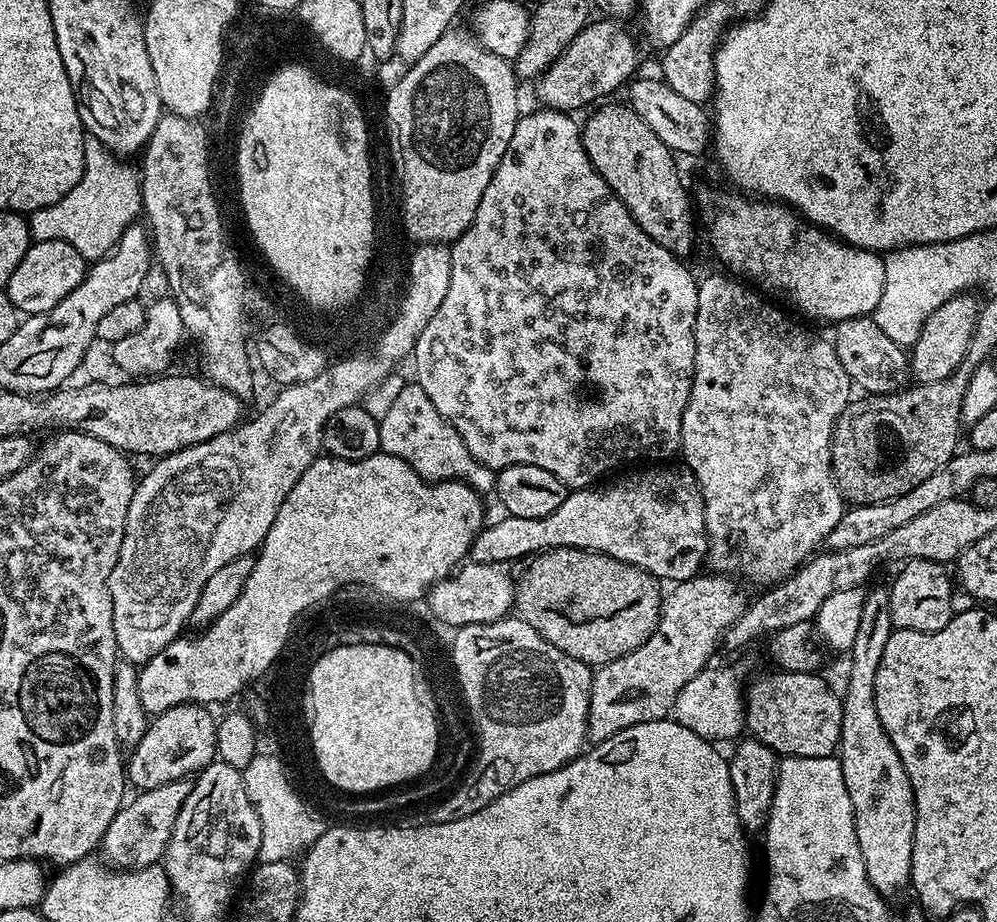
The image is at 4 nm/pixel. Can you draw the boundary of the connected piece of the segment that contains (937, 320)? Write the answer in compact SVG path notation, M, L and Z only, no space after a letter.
M961 294L942 302L920 327L920 336L910 348L910 376L917 385L947 380L966 357L978 313L978 302L972 296Z

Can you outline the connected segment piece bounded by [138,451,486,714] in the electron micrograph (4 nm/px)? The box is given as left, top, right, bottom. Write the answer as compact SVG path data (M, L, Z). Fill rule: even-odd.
M379 451L361 460L343 460L329 454L317 456L314 463L302 474L302 478L298 478L298 482L294 482L294 490L290 490L290 494L286 494L286 498L278 510L278 518L274 518L274 526L270 526L264 543L258 549L254 570L250 574L250 578L246 578L246 586L242 590L242 594L238 594L238 602L234 602L234 606L230 606L230 610L226 610L226 614L222 614L207 628L192 634L196 636L188 636L189 634L177 636L174 642L170 642L170 646L158 650L158 654L154 654L154 658L147 660L139 669L138 694L142 706L149 714L159 714L183 704L213 706L212 704L220 704L223 700L238 695L240 691L240 694L243 693L253 681L256 681L260 669L267 666L268 660L277 658L277 649L281 648L281 643L285 640L286 622L292 620L294 613L300 612L300 608L307 604L307 600L319 595L322 590L336 588L336 584L344 584L344 580L364 580L367 587L372 587L394 600L409 602L425 599L428 591L437 582L457 571L471 553L472 544L475 543L476 536L479 535L481 528L486 523L484 504L480 500L483 500L481 493L475 492L469 484L464 484L460 480L438 480L435 482L424 480L409 464L402 462L402 458L394 458L385 452Z

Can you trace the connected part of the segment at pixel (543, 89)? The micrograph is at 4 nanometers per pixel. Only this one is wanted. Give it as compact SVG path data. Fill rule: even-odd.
M603 19L585 24L570 46L566 46L560 57L535 81L536 96L545 109L575 113L575 108L595 105L611 97L608 95L620 87L621 91L637 75L635 38L620 25L623 23L619 19Z

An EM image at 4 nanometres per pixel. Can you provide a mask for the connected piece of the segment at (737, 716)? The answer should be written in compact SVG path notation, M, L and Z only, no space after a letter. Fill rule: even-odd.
M744 660L730 665L729 668L704 668L694 678L690 678L690 682L682 686L682 690L678 690L678 698L670 713L671 719L686 726L686 730L694 730L694 734L698 734L703 740L735 741L741 735L739 732L743 733L746 728L747 676L748 664Z

